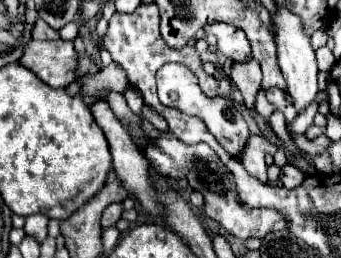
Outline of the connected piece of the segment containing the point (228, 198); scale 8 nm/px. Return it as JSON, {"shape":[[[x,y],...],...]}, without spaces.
{"shape":[[[160,131],[156,141],[150,141],[150,139],[144,141],[144,155],[150,159],[150,163],[156,167],[156,171],[162,177],[166,177],[168,181],[178,181],[182,177],[188,179],[188,185],[204,195],[206,215],[216,219],[230,235],[240,237],[240,239],[248,239],[248,237],[262,239],[266,233],[286,229],[286,219],[278,211],[274,211],[274,209],[256,209],[254,211],[240,201],[240,197],[236,193],[236,185],[232,181],[232,173],[228,173],[228,169],[220,161],[220,157],[216,157],[216,153],[212,153],[212,147],[208,147],[204,143],[184,145],[180,139],[174,137],[174,133]]]}

